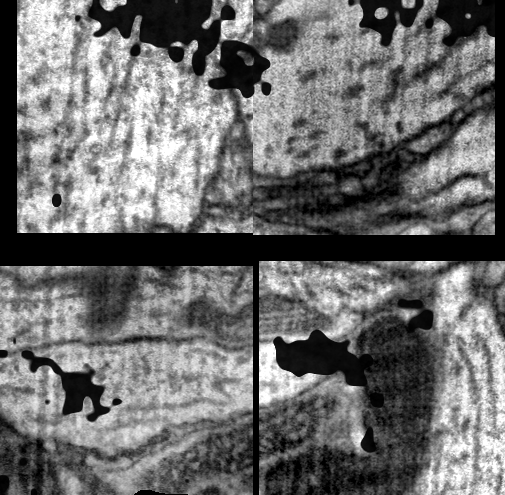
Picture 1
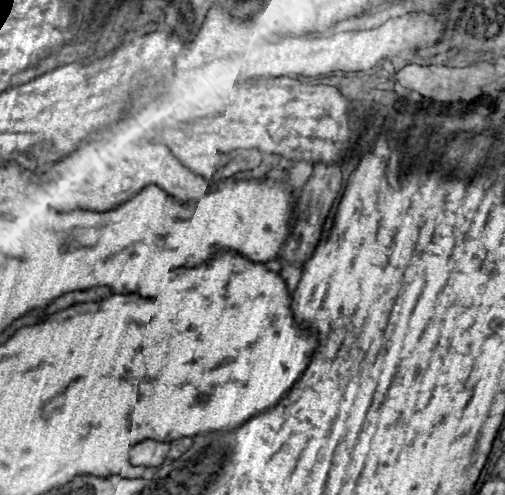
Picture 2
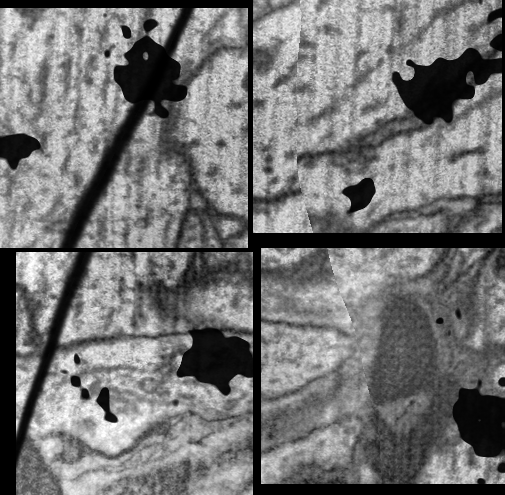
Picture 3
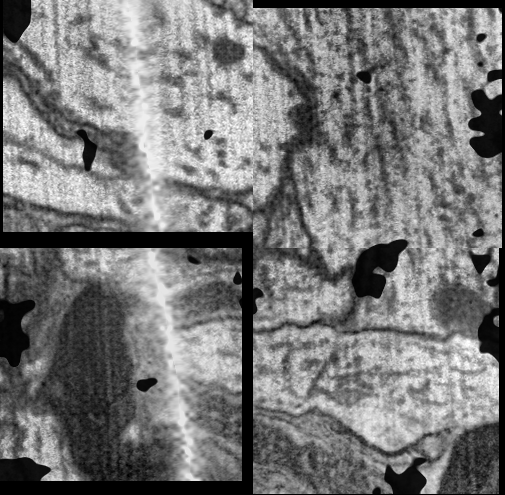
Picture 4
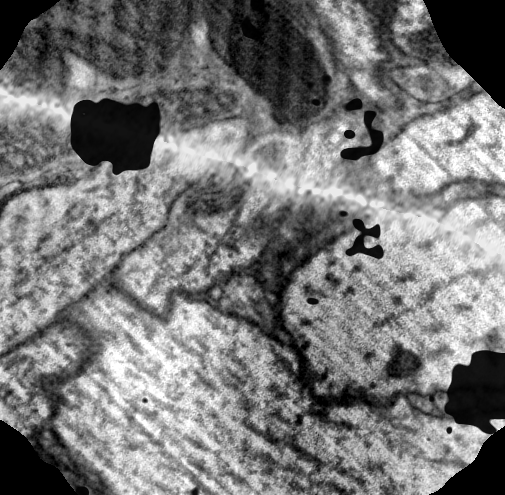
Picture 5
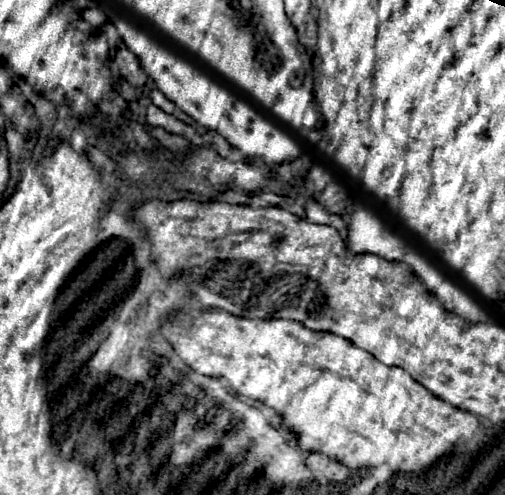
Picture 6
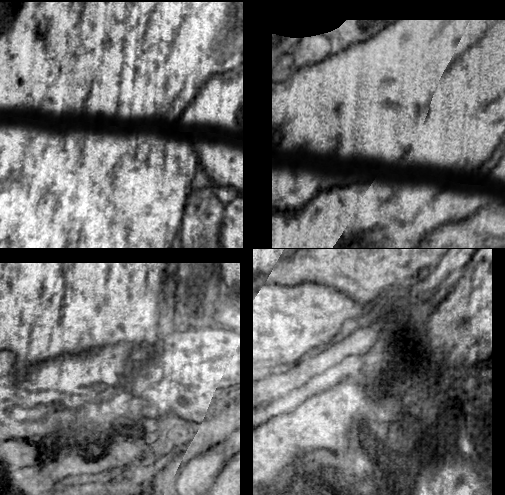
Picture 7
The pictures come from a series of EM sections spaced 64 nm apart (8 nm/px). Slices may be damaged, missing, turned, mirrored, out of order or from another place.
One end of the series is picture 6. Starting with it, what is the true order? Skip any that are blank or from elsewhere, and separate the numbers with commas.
6, 1, 5, 4, 3, 7, 2

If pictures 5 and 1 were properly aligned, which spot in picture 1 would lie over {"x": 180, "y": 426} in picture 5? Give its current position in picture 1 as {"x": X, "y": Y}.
{"x": 98, "y": 145}

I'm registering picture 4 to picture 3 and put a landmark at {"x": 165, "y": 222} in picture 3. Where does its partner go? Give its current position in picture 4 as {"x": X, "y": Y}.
{"x": 319, "y": 222}

